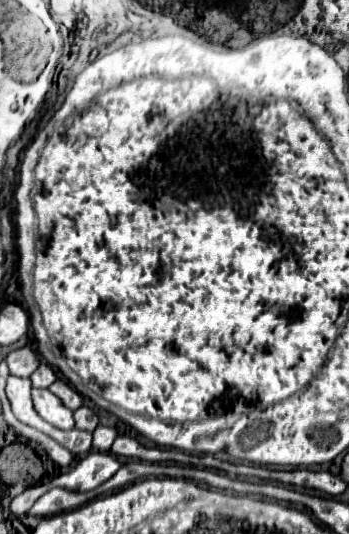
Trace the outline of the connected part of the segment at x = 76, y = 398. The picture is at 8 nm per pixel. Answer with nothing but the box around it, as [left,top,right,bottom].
[49,381,83,411]

